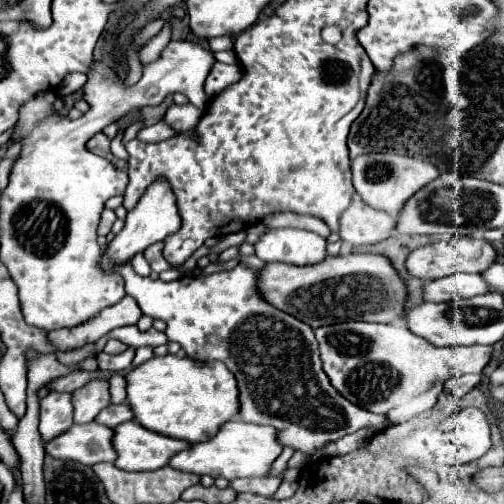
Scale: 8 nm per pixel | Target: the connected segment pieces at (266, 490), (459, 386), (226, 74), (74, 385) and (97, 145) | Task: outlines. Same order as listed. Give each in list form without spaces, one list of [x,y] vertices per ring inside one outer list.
[[[261,476],[261,478],[239,478],[229,484],[237,494],[251,492],[259,496],[272,497],[281,484],[277,477]]]
[[[463,374],[445,382],[445,390],[449,390],[455,398],[461,398],[469,390],[473,390],[481,380],[481,374]]]
[[[215,62],[207,80],[205,80],[205,94],[209,98],[213,98],[215,94],[219,94],[223,88],[231,86],[231,82],[237,82],[241,78],[241,66],[239,64],[221,64]]]
[[[73,372],[69,376],[63,376],[59,380],[49,382],[49,390],[72,393],[83,387],[83,384],[87,384],[91,378],[95,378],[95,372]]]
[[[95,134],[91,140],[89,140],[89,144],[87,144],[87,148],[93,152],[93,154],[97,154],[97,156],[103,156],[105,160],[109,160],[115,168],[123,168],[125,166],[125,162],[123,160],[119,160],[119,158],[115,158],[113,154],[111,154],[111,150],[109,150],[109,138],[105,136],[105,134]]]

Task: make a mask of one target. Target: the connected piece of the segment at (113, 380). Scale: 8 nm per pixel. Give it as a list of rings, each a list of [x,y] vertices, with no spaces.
[[[114,375],[109,379],[111,402],[120,404],[126,399],[126,380],[121,375]]]

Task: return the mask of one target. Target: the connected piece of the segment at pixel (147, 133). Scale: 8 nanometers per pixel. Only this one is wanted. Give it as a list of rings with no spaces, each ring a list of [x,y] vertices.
[[[163,119],[158,123],[143,127],[137,134],[137,139],[145,143],[155,143],[175,136],[176,132]]]

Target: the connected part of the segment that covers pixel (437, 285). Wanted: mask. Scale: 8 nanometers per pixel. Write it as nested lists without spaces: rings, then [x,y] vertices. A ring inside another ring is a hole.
[[[455,274],[423,284],[425,302],[443,302],[443,300],[463,300],[477,294],[485,294],[487,284],[481,274]]]

